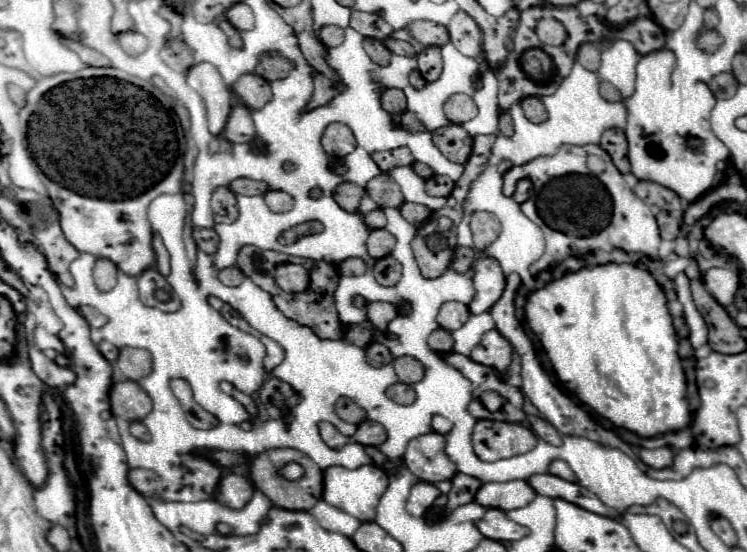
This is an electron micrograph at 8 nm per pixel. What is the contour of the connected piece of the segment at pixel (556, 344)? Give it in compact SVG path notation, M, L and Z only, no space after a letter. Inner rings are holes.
M609 262L567 272L527 296L525 316L529 328L539 336L557 378L599 416L611 420L615 426L637 432L639 436L657 436L691 424L691 410L685 396L687 384L677 354L677 334L667 310L665 292L649 270L643 270L637 264ZM573 278L581 278L581 290L575 290L575 286L569 284L575 282Z

